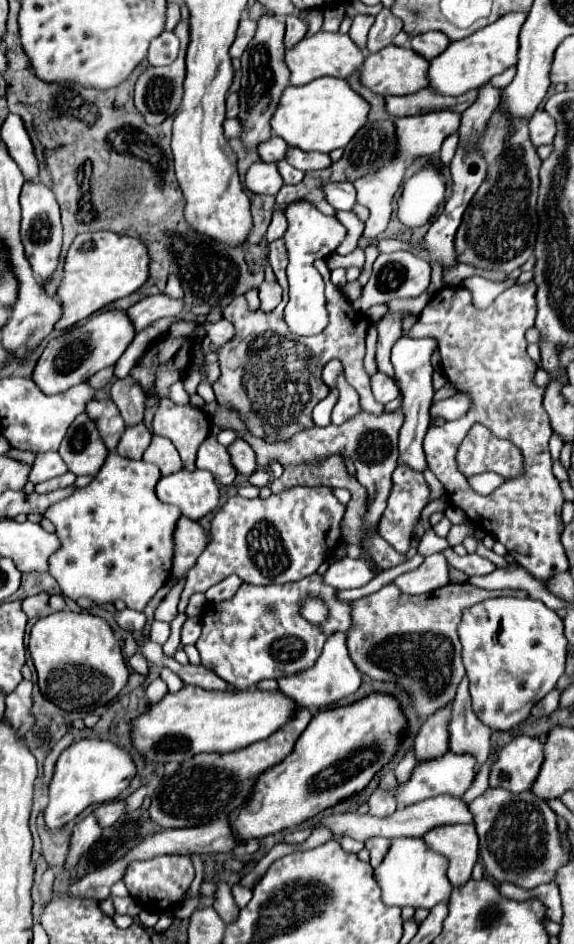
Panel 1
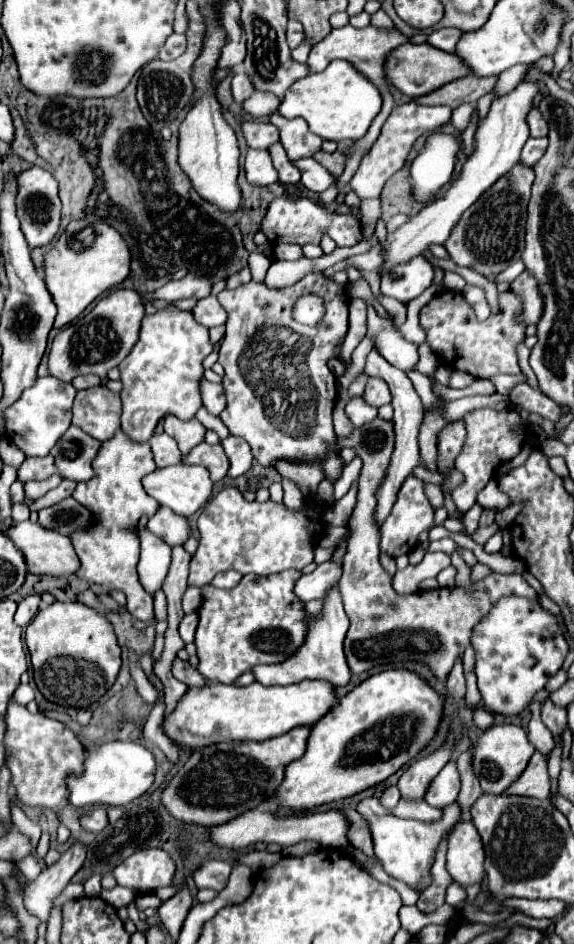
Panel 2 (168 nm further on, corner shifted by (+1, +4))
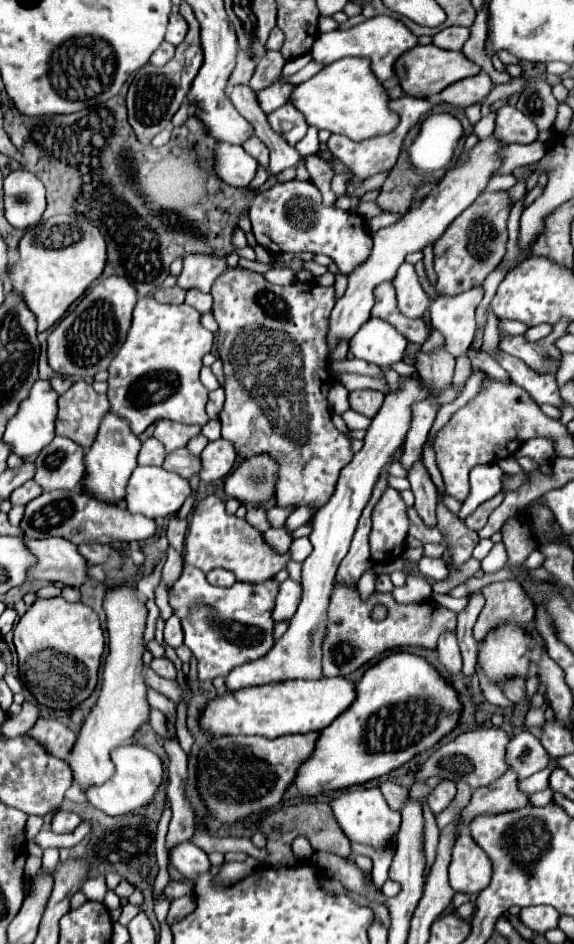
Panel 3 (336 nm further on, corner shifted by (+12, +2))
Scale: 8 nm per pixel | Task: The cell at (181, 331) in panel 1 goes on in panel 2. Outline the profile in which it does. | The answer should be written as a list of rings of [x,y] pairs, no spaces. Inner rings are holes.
[[[208,296],[208,298],[202,298],[198,300],[196,308],[192,310],[194,318],[198,324],[206,326],[206,328],[214,328],[214,326],[224,326],[228,316],[226,316],[226,310],[220,306],[220,302],[214,298],[214,296]]]

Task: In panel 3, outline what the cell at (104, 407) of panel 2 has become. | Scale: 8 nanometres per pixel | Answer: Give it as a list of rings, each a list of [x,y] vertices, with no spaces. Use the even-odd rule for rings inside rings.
[[[81,380],[59,396],[57,408],[55,434],[87,450],[97,436],[101,418],[109,410],[109,400],[107,394],[97,394],[91,384]]]

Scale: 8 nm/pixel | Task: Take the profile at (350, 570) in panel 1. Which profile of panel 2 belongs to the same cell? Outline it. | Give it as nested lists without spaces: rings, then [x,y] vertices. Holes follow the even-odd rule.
[[[324,562],[320,564],[312,574],[304,574],[298,582],[296,582],[296,596],[302,602],[310,602],[314,598],[322,598],[324,594],[328,594],[330,588],[334,588],[342,578],[342,564],[340,562]]]

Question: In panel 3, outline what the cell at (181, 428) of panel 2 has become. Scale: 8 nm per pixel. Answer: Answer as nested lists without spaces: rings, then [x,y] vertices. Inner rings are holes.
[[[159,420],[155,426],[153,436],[163,442],[167,452],[173,452],[177,448],[185,448],[187,442],[201,432],[201,426],[185,426],[173,420]]]

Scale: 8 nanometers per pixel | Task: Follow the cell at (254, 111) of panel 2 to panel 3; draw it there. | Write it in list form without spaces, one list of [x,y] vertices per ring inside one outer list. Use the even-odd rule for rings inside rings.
[[[275,82],[273,86],[269,86],[269,88],[261,90],[261,92],[257,92],[257,98],[259,98],[261,108],[263,108],[267,114],[273,112],[273,110],[277,110],[279,106],[283,106],[283,104],[289,100],[293,88],[295,88],[295,86],[289,84],[289,82]]]

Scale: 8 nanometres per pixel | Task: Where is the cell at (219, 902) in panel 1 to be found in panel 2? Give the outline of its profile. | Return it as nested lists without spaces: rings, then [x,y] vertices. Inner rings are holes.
[[[208,860],[204,862],[196,872],[194,872],[194,882],[198,886],[198,890],[208,888],[208,890],[224,890],[228,884],[228,876],[230,876],[232,866],[228,862],[222,860]]]

